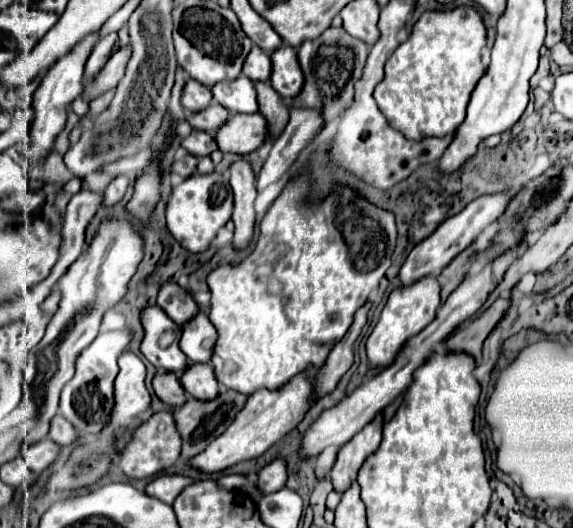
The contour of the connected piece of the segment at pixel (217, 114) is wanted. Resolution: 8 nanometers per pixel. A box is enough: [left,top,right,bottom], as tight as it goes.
[188,103,228,135]

